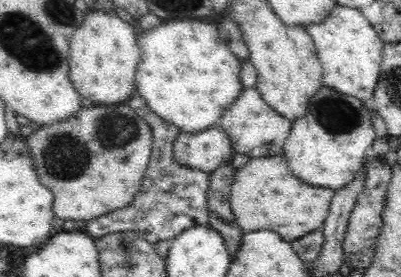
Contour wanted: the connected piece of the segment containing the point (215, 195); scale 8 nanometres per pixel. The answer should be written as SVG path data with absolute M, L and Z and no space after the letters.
M225 163L218 170L208 174L207 204L209 212L231 225L237 225L230 205L231 185L235 173L236 169L231 164Z

